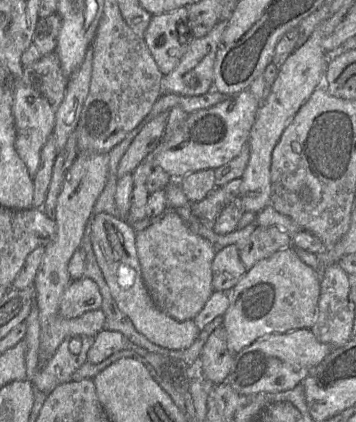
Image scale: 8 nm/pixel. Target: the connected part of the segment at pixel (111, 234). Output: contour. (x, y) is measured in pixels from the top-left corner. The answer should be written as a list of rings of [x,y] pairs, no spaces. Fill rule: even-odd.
[[[108,213],[95,215],[91,241],[97,263],[118,308],[129,317],[139,333],[160,347],[170,350],[186,349],[195,341],[200,330],[193,320],[175,320],[154,303],[143,281],[136,250],[136,234],[125,218]]]

